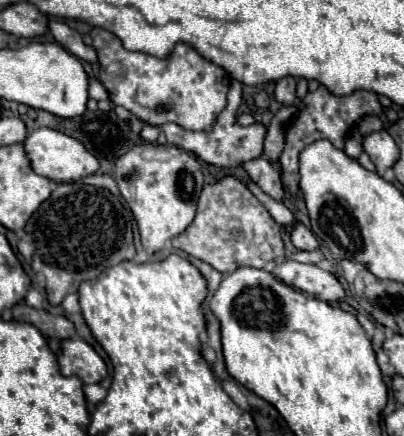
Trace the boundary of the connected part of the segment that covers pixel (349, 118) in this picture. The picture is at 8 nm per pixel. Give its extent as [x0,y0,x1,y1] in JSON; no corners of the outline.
[280,86,382,196]

